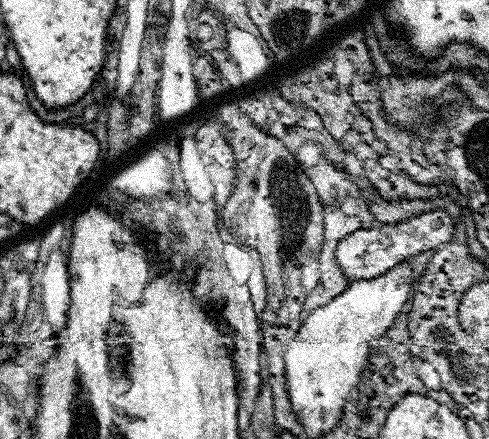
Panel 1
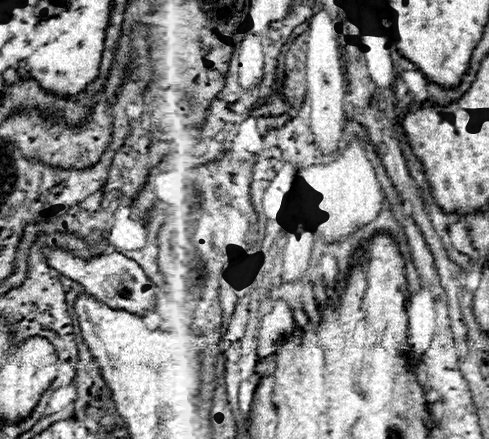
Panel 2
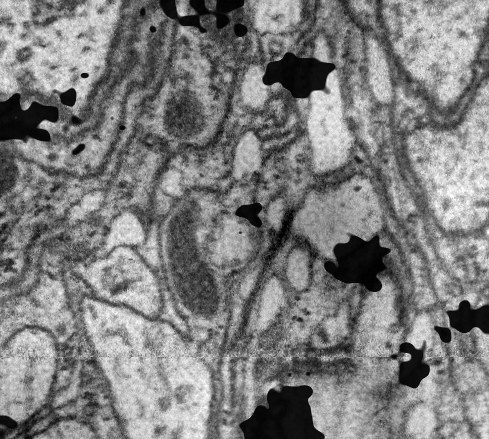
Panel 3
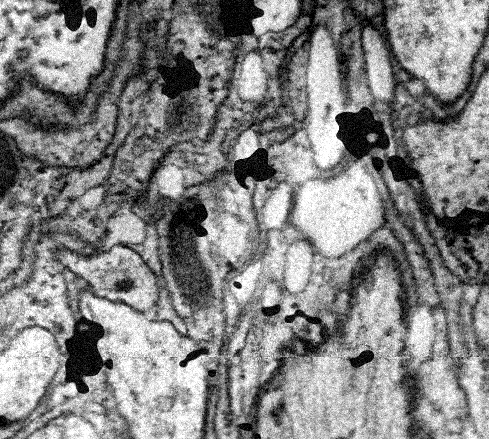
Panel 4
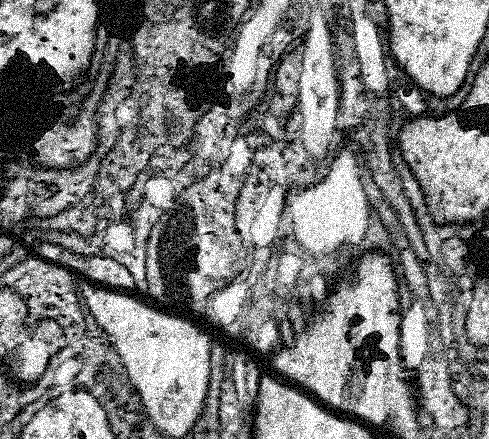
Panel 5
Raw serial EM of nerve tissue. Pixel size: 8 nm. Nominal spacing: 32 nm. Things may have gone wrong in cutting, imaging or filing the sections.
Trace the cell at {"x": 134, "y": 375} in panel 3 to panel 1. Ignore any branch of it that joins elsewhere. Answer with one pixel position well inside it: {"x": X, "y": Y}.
{"x": 331, "y": 348}

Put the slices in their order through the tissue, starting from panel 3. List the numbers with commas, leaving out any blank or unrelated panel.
3, 4, 2, 5, 1

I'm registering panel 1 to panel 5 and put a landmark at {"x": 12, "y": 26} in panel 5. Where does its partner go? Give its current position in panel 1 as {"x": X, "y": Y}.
{"x": 465, "y": 6}

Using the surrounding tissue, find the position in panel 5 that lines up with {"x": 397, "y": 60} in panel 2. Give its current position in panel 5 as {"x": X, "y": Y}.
{"x": 393, "y": 76}

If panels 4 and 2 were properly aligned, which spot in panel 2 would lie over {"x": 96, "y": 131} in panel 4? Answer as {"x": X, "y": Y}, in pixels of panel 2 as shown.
{"x": 96, "y": 140}

